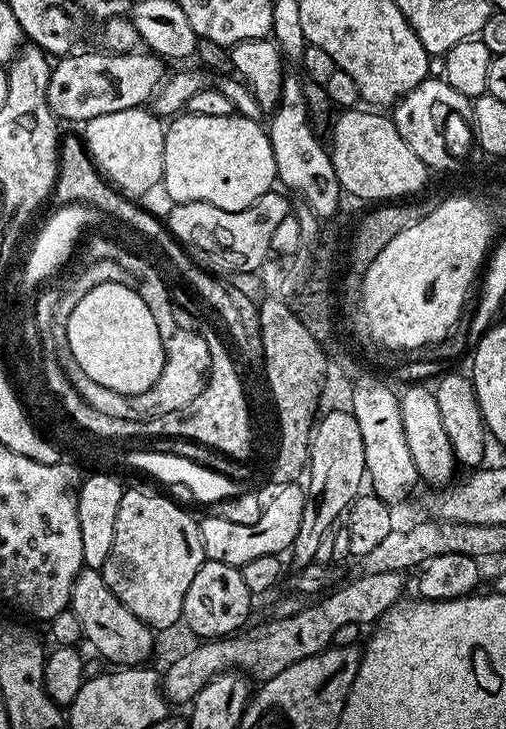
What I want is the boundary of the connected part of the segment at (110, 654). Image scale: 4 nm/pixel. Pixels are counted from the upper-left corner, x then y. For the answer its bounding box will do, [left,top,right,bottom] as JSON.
[70,568,157,666]

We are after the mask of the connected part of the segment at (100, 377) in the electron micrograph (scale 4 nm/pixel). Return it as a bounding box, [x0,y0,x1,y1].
[68,282,164,398]

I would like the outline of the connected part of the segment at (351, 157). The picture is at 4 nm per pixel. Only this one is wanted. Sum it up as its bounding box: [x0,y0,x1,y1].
[330,110,430,202]

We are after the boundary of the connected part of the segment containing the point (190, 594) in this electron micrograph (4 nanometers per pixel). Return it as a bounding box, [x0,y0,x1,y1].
[182,559,254,641]

